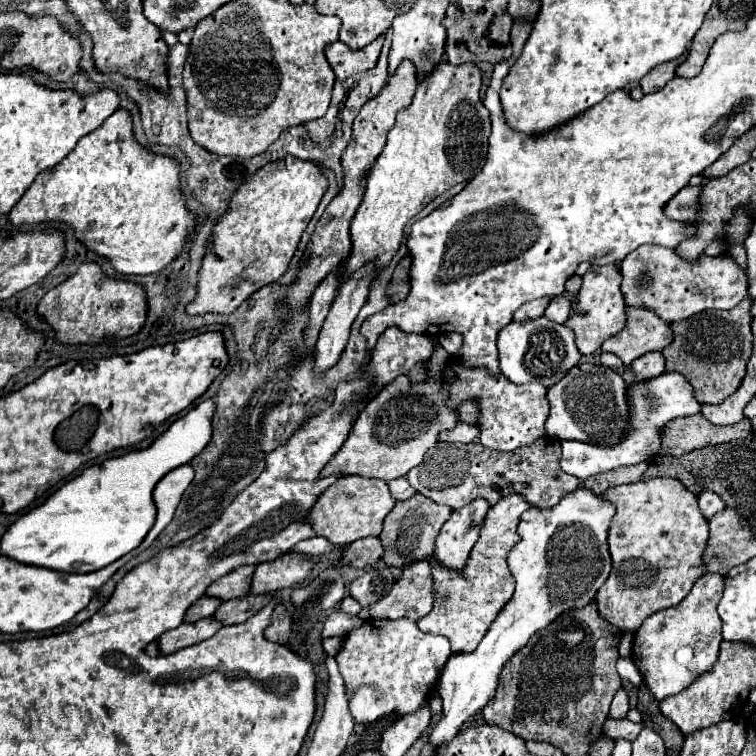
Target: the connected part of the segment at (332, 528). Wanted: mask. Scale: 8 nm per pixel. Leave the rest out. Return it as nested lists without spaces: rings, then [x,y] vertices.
[[[343,476],[339,482],[327,488],[311,508],[307,522],[311,522],[317,536],[327,538],[331,544],[345,546],[365,536],[379,536],[383,528],[385,516],[395,506],[395,498],[391,496],[387,482],[379,478],[363,478],[363,476]]]

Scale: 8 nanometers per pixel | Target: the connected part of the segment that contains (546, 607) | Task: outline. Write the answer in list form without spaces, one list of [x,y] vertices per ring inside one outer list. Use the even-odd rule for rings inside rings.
[[[581,484],[575,492],[567,494],[557,506],[545,508],[545,510],[533,508],[521,516],[521,522],[519,522],[521,542],[507,556],[509,570],[515,580],[515,592],[511,600],[501,608],[497,618],[491,622],[477,650],[471,654],[455,654],[451,656],[451,662],[447,662],[447,670],[443,670],[443,678],[439,680],[439,686],[437,686],[439,696],[443,698],[443,718],[439,720],[435,730],[429,734],[429,740],[433,744],[443,744],[451,740],[451,736],[459,732],[461,724],[469,716],[477,714],[479,710],[487,706],[487,702],[491,702],[499,686],[501,670],[523,646],[527,646],[527,642],[531,640],[531,634],[537,634],[539,630],[547,628],[561,614],[577,610],[577,608],[585,608],[589,602],[595,600],[597,590],[603,586],[603,582],[607,580],[611,572],[611,556],[607,550],[607,526],[613,518],[613,510],[615,508],[609,502],[603,502],[599,496],[591,494]]]

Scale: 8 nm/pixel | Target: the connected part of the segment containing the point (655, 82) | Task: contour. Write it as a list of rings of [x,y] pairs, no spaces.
[[[685,56],[655,66],[651,72],[647,72],[647,74],[641,78],[641,82],[639,82],[641,90],[643,90],[645,94],[647,94],[647,92],[657,92],[657,90],[661,90],[671,78],[675,78],[675,68],[677,68],[683,60],[685,60]]]

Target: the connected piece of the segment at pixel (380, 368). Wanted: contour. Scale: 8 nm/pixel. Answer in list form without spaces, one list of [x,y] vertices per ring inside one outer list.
[[[387,328],[371,352],[369,374],[375,374],[379,386],[385,386],[399,374],[407,374],[415,364],[429,362],[433,346],[435,340],[431,336],[403,334],[401,330]]]

